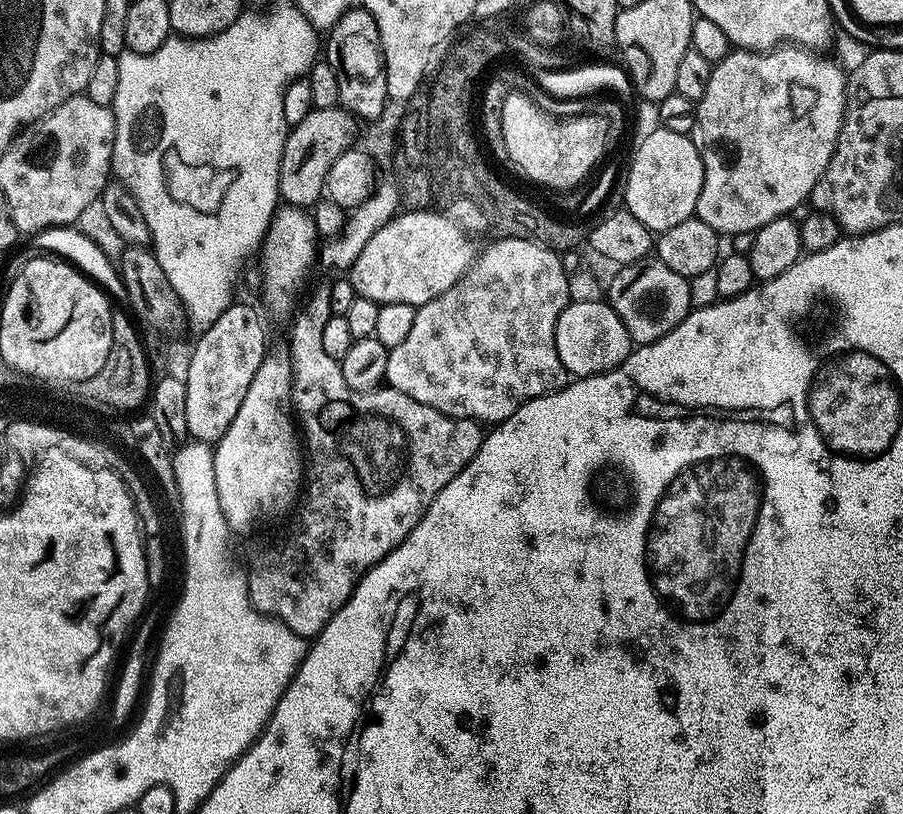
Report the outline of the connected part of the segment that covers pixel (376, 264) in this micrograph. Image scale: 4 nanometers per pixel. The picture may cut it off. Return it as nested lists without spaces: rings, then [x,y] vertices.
[[[404,210],[392,217],[366,246],[362,246],[362,254],[350,269],[350,279],[357,296],[365,296],[375,304],[390,302],[406,302],[407,304],[422,305],[438,298],[446,290],[457,284],[464,273],[472,267],[472,248],[461,235],[460,224],[453,217],[443,217],[437,210],[409,211]]]

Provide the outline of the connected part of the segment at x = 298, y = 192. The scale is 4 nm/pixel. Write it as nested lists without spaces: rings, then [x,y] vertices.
[[[313,108],[302,122],[291,125],[284,138],[280,159],[280,199],[297,210],[308,210],[325,195],[324,183],[330,166],[353,143],[348,133],[349,115],[343,108]]]

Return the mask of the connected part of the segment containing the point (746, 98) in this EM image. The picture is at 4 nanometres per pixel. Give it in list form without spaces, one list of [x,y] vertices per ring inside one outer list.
[[[777,46],[767,50],[732,50],[729,51],[727,58],[713,67],[710,86],[706,86],[706,94],[696,105],[696,125],[690,135],[704,167],[704,181],[696,203],[695,215],[699,220],[711,226],[716,233],[757,232],[759,228],[766,226],[766,222],[779,216],[795,213],[795,208],[803,200],[807,201],[811,197],[814,186],[822,178],[836,149],[840,127],[844,125],[844,114],[848,106],[849,77],[834,61],[827,60],[824,56],[815,56],[812,52],[815,51],[804,46]]]

